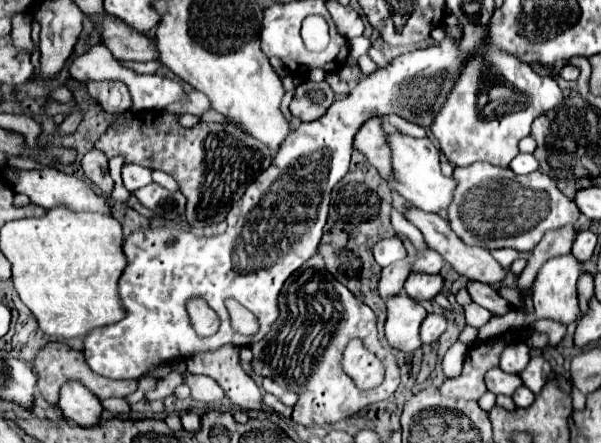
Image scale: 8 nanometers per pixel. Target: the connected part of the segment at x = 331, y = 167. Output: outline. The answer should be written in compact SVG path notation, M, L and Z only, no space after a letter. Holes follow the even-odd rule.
M446 35L442 43L436 43L430 49L412 51L406 55L396 57L388 67L376 69L372 75L358 81L358 85L340 101L334 101L324 117L318 121L302 123L298 129L294 129L286 141L282 143L278 155L274 157L270 169L266 169L250 189L246 189L240 211L236 221L230 225L228 217L228 229L222 235L214 237L196 237L190 231L172 229L172 227L148 227L146 231L134 231L124 239L124 255L128 259L128 265L118 281L118 295L122 301L122 307L126 311L124 319L100 329L92 329L82 337L84 343L84 357L90 369L98 375L110 377L110 379L140 379L148 375L152 369L160 365L170 365L178 361L190 359L194 353L202 351L214 351L222 345L252 345L268 335L272 325L278 319L278 295L284 285L284 281L304 263L308 261L322 239L322 229L328 219L330 199L334 185L348 173L350 155L352 155L352 143L358 133L358 129L372 117L384 115L384 113L396 113L404 119L410 119L422 127L428 127L438 113L442 101L446 101L450 93L450 85L454 85L454 77L458 77L458 69L462 67L462 61L466 59L464 53L458 53L458 41ZM190 299L204 299L214 313L220 317L220 329L212 337L198 337L194 333L194 327L190 323L190 315L186 311L186 303ZM236 299L242 307L250 309L258 323L260 331L252 337L244 337L236 333L230 325L230 315L226 311L224 301Z

